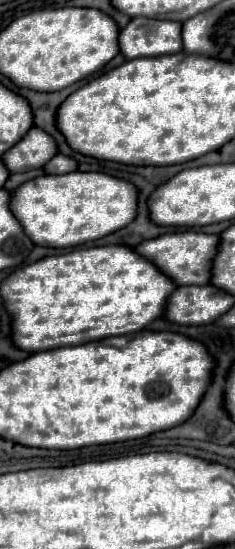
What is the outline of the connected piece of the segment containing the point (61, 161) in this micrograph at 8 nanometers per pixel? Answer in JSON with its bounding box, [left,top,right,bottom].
[42,155,76,175]

